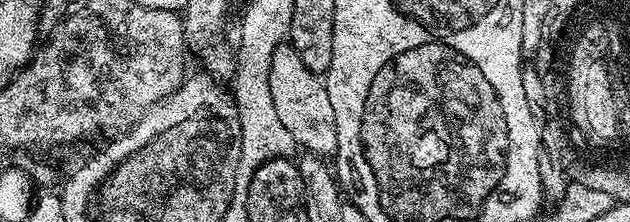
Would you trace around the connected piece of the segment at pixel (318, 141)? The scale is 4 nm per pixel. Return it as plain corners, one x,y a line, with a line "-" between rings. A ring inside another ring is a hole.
283,44
276,48
270,69
272,101
276,104
276,116
280,116
280,127
290,133
294,142
299,142
303,151
319,156
333,155
338,148
336,140
336,116
332,100
328,100
326,83
304,64
293,46

